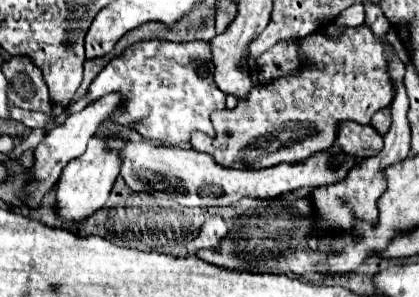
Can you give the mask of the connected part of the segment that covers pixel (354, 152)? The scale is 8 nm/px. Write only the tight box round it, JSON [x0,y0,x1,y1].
[336,120,382,158]

